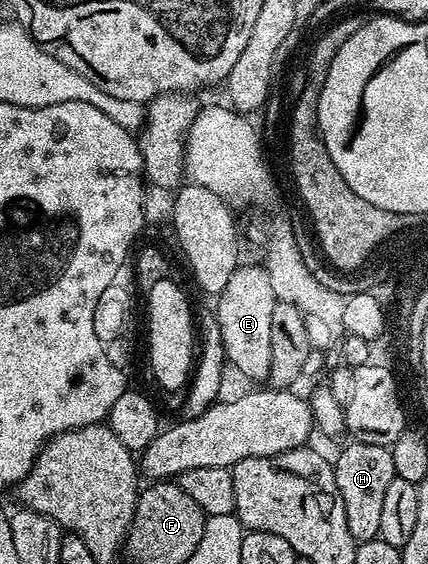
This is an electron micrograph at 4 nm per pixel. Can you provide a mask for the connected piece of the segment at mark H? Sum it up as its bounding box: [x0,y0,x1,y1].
[333,441,397,543]

